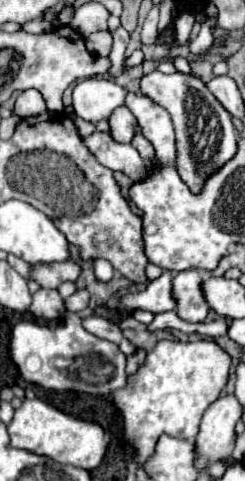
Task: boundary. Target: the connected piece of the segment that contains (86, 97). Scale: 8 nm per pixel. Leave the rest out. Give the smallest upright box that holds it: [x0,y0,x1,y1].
[74,77,126,123]

